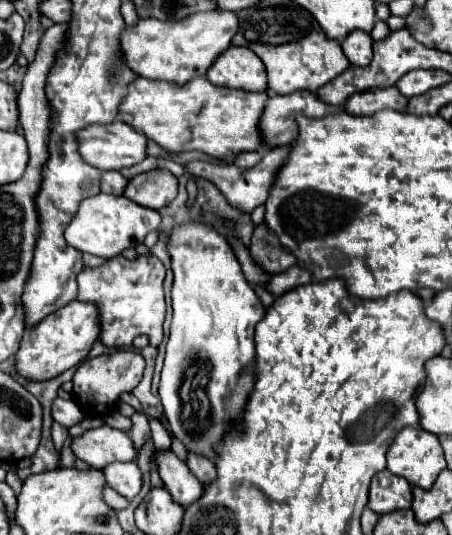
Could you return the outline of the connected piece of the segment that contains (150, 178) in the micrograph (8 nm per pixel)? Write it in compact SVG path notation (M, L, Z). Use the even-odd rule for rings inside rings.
M152 169L130 179L124 195L142 207L162 209L178 195L178 179L168 169Z

